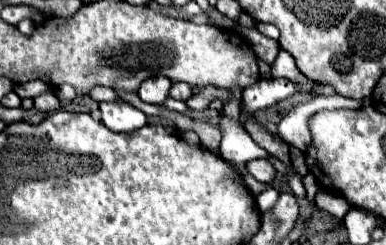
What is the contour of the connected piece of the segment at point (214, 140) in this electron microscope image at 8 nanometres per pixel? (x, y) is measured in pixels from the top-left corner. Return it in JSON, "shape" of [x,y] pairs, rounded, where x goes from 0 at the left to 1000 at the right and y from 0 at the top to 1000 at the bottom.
{"shape":[[[492,490],[487,498],[487,522],[503,531],[518,555],[523,596],[544,604],[544,596],[565,596],[570,588],[570,514],[554,514],[554,506],[513,506],[508,490]]]}

